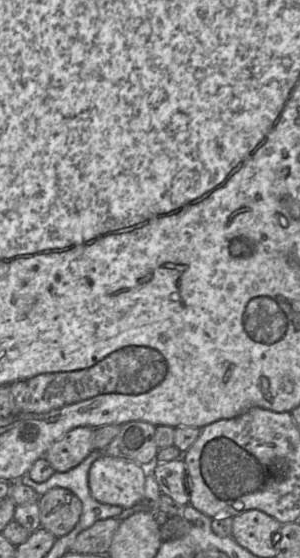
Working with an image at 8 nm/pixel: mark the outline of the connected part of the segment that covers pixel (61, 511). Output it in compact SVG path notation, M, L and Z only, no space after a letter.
M55 487L38 500L40 524L56 538L70 533L81 517L82 503L70 490Z

